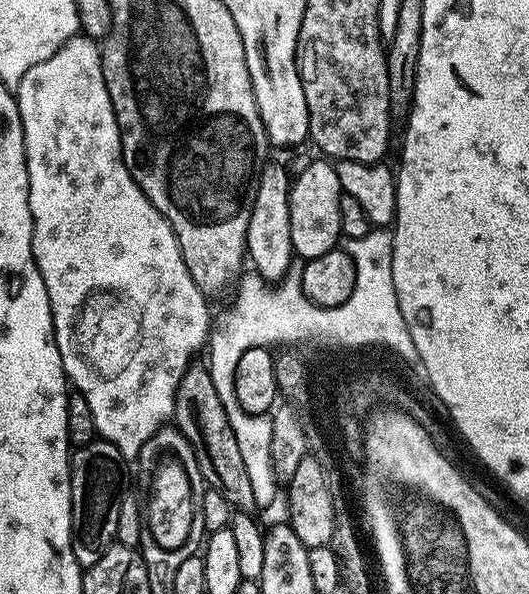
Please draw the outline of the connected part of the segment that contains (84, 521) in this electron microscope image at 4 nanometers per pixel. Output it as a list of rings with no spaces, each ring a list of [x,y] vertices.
[[[96,440],[78,447],[71,456],[71,543],[81,568],[90,568],[116,541],[121,509],[125,459],[112,442]]]

